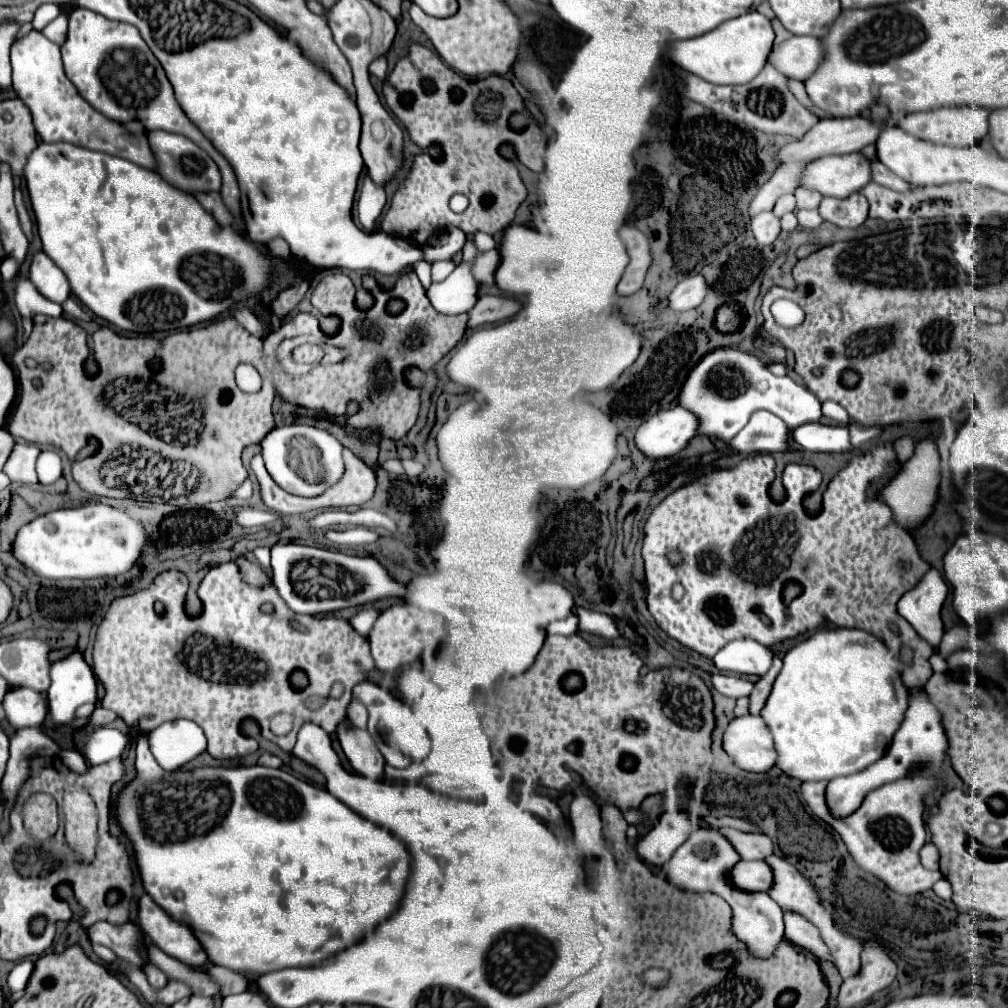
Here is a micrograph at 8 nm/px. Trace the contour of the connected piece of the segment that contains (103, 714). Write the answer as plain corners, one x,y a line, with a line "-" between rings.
97,706
90,716
89,723
96,724
98,726
106,725
112,721
114,721
118,715
110,710
106,710
101,706

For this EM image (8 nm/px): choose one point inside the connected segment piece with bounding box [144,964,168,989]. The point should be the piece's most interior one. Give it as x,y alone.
157,980

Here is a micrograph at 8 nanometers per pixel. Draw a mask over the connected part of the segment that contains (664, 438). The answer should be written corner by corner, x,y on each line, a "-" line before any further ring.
680,406
660,410
638,426
634,444
646,458
668,458
688,446
688,442
696,434
696,428
698,420
692,412

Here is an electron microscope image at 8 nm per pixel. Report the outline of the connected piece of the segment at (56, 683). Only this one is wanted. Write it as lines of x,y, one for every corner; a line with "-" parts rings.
78,650
50,666
50,680
48,708
54,724
70,722
78,706
98,701
92,668

